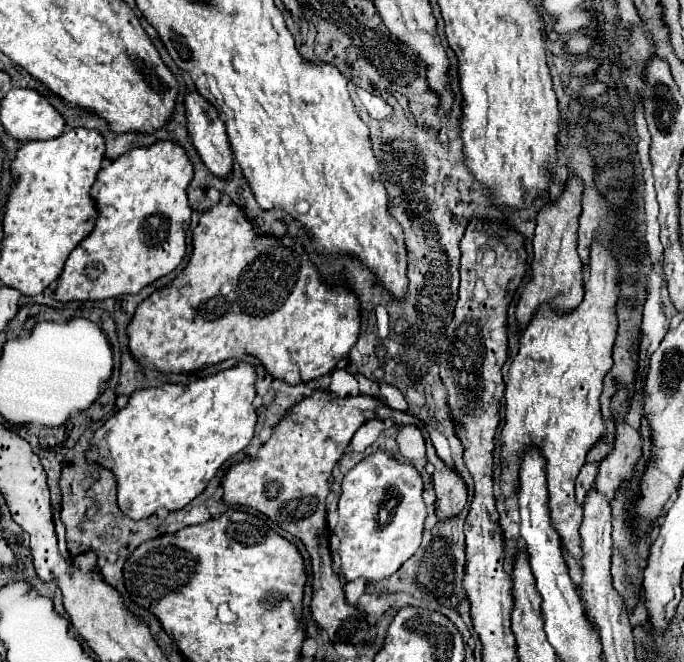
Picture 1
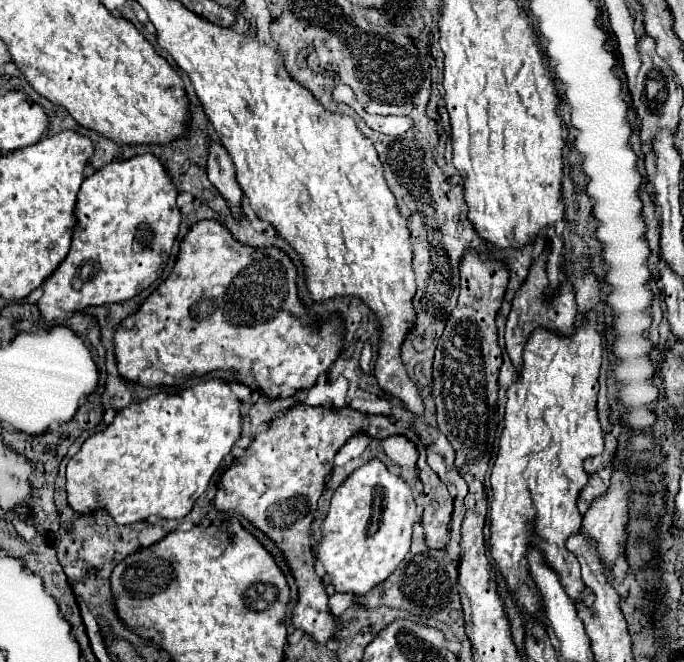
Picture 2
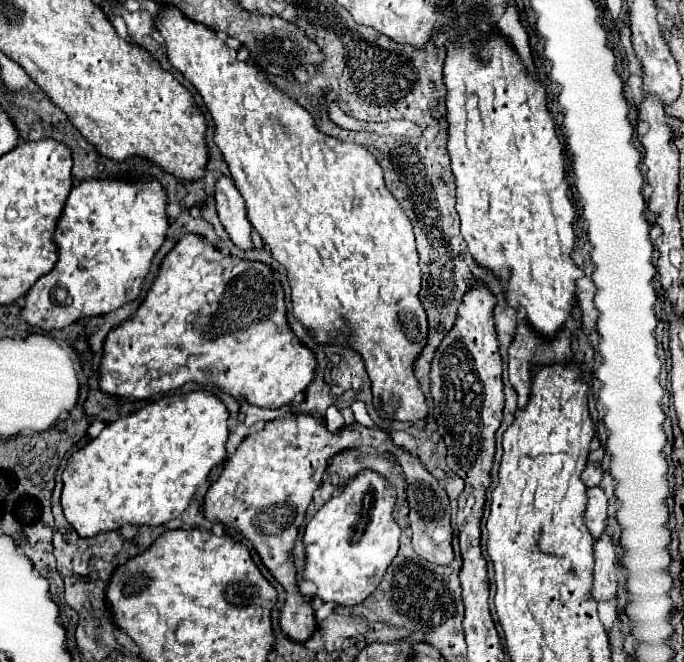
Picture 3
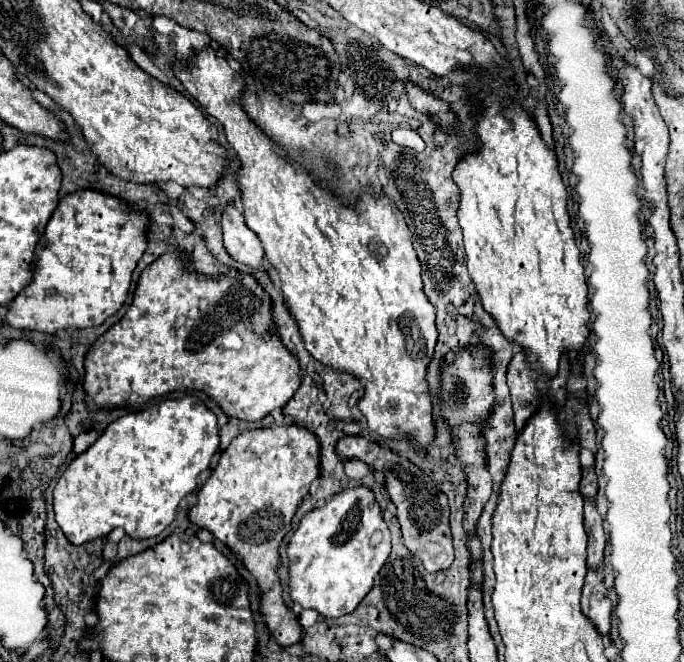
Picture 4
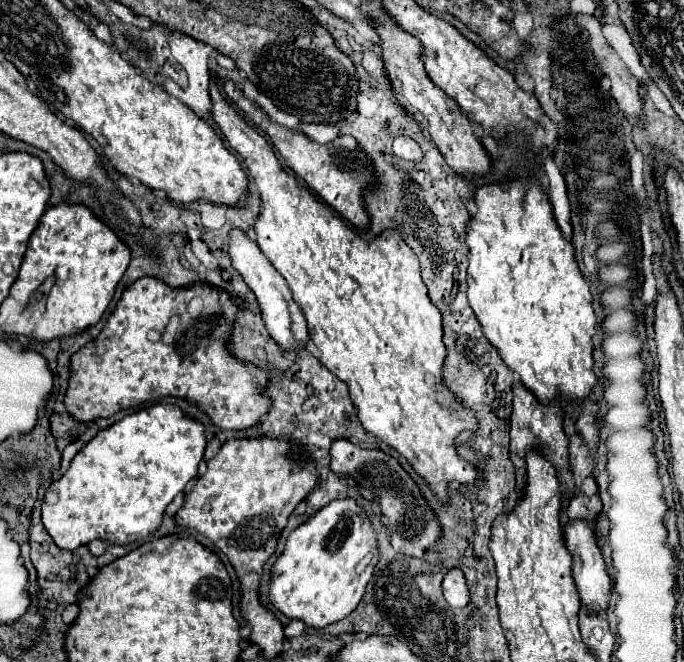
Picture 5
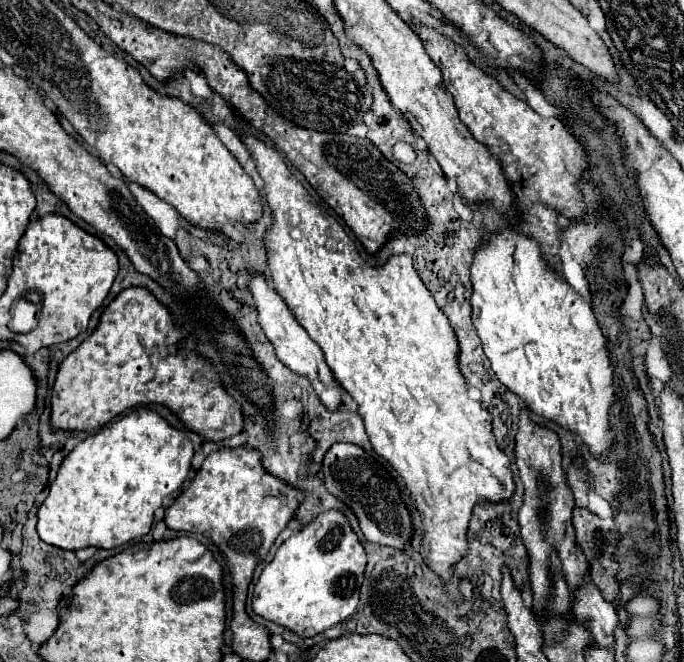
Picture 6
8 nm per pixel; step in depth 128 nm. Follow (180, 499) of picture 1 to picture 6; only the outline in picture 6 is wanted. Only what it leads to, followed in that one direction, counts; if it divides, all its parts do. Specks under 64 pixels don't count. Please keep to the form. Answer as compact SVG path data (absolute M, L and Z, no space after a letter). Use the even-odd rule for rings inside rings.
M138 408L120 418L112 426L82 440L62 462L56 480L50 484L50 494L38 508L38 534L44 542L62 550L80 550L88 546L116 548L132 538L150 532L154 512L164 500L180 488L192 470L194 448L190 438L168 424L158 412Z

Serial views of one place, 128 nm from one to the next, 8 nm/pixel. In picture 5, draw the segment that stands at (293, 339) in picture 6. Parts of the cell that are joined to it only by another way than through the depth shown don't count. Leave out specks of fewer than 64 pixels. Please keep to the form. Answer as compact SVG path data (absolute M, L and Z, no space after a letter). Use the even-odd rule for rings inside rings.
M210 72L212 118L224 132L230 146L242 156L250 176L260 190L262 200L262 210L254 222L256 242L260 246L250 240L244 230L232 228L230 260L244 278L244 282L254 290L268 332L284 350L306 346L310 334L310 340L320 350L320 362L334 376L348 384L352 402L358 408L358 420L362 422L364 430L406 456L412 468L420 476L424 476L424 480L438 494L438 498L446 500L446 490L452 480L458 480L460 484L470 484L476 478L476 468L458 458L452 444L462 430L476 428L476 416L456 404L452 392L442 384L442 362L446 356L446 348L442 342L442 316L428 298L426 286L420 278L420 264L416 260L416 254L404 242L398 228L388 228L372 242L364 242L362 236L356 230L348 228L346 222L338 218L328 204L324 204L316 194L308 194L308 190L300 186L300 180L290 176L282 168L268 140L256 130L246 130L244 118L222 96L216 80L218 74Z

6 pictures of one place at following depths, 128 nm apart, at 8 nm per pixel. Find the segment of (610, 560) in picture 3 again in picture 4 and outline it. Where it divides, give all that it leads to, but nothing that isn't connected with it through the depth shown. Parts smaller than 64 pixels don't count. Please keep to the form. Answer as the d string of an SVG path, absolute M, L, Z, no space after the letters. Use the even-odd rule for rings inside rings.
M588 570L584 592L582 592L582 608L584 608L584 614L590 616L590 620L594 620L596 628L602 634L610 632L612 600L608 598L604 576L598 570Z

